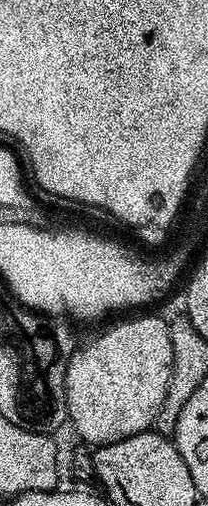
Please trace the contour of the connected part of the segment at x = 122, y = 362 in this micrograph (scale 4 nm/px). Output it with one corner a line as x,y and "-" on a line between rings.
134,317
111,327
86,346
75,348
66,368
66,416
87,446
97,447
145,433
153,426
168,391
172,375
170,326
158,317

